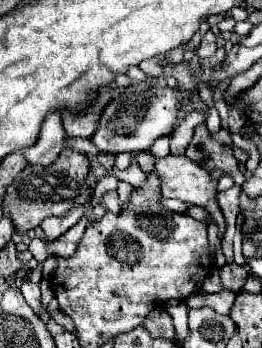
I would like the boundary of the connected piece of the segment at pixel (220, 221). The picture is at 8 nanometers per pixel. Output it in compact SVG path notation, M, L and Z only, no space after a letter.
M166 156L166 158L154 160L154 174L160 178L160 196L162 198L178 198L182 202L206 208L208 214L218 224L218 236L220 238L224 236L226 220L224 220L222 210L216 202L216 180L212 180L212 176L204 168L200 168L196 162L188 160L186 156Z

